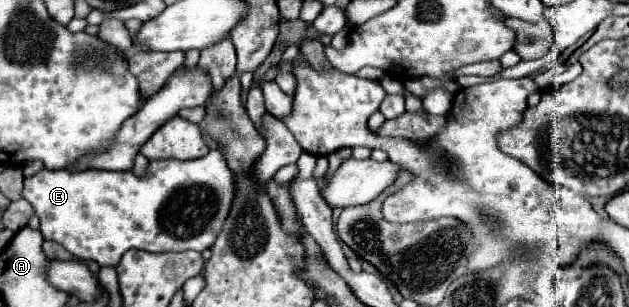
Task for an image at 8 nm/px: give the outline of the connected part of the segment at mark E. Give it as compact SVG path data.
M210 150L198 160L150 162L144 178L134 176L134 172L40 170L24 180L22 196L34 206L44 240L62 244L76 258L94 260L100 266L118 266L122 254L130 248L146 252L202 252L204 248L210 248L226 222L226 214L230 214L230 202L234 200L234 174L226 166L222 152Z

